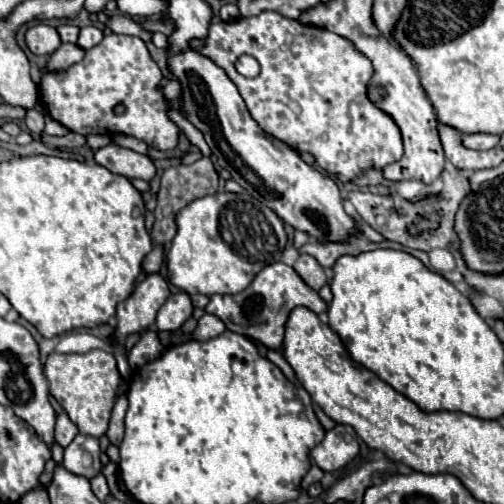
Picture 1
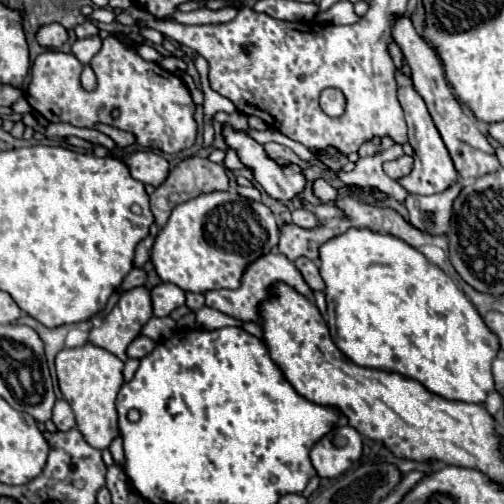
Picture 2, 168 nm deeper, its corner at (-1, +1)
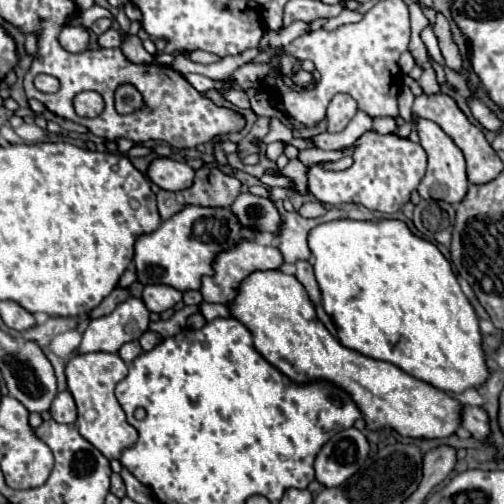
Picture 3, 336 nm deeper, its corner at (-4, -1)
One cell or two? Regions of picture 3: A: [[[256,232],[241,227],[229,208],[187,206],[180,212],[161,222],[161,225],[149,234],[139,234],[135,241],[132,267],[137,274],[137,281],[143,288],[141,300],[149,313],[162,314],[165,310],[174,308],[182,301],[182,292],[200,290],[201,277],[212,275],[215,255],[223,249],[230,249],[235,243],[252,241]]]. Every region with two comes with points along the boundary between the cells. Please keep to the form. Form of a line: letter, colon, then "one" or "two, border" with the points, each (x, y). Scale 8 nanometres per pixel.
A: two, border (144, 286), (149, 283), (164, 283), (171, 285), (181, 292)

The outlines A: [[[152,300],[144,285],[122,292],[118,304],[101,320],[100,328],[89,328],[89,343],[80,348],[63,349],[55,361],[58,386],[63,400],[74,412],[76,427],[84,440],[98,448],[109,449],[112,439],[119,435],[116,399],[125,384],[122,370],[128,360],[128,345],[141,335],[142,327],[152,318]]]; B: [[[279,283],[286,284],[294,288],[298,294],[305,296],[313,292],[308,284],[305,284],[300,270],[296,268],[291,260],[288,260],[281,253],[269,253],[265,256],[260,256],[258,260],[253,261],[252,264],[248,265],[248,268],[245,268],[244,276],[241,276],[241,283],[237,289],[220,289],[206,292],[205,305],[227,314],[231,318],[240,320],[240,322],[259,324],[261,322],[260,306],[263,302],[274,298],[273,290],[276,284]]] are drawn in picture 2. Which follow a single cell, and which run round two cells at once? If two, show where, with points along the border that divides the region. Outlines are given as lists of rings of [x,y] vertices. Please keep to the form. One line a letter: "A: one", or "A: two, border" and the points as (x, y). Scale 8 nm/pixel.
A: two, border (89, 343), (91, 342), (111, 351), (123, 362)
B: one

